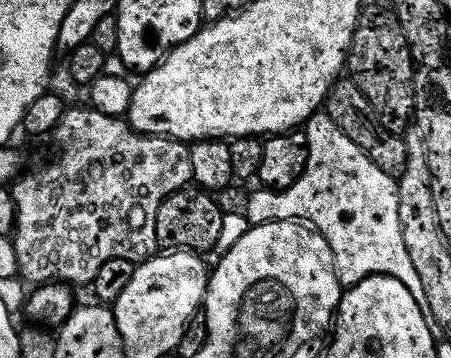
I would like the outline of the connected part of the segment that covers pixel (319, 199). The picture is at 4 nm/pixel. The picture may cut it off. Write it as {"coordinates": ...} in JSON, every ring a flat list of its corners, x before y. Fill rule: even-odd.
{"coordinates":[[322,110,312,116,303,131,309,139,309,157,307,170,303,170,299,182,285,192,254,191,247,202,244,219,250,220,248,223,253,226,284,220,312,226,331,246,342,289,354,288,372,276,390,276,403,282,414,296,424,297,423,282,419,282,411,254,407,254,407,242,403,242,397,180,383,174,383,170,331,122,328,112]]}

